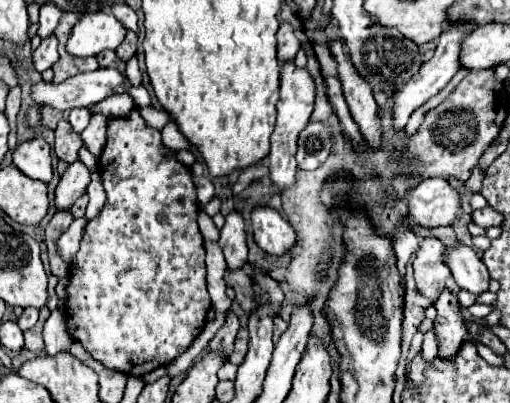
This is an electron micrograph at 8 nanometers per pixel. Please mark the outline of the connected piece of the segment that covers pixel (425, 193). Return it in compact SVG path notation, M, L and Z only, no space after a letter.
M428 178L412 192L408 200L408 216L412 218L412 222L422 226L452 226L454 216L460 210L460 204L462 204L462 190L454 188L450 180Z

